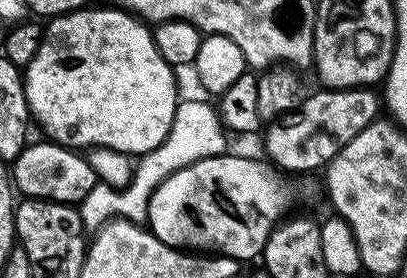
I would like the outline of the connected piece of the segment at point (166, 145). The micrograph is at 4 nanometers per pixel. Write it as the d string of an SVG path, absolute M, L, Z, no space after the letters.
M191 98L188 102L187 99L180 101L175 107L173 124L165 140L134 163L129 184L120 188L96 181L93 192L89 192L89 196L85 196L85 200L78 203L77 209L84 227L98 228L113 218L126 218L129 222L146 223L147 202L151 199L151 193L178 170L183 170L206 158L218 158L220 154L228 153L226 137L228 138L228 135L225 133L223 121L220 120L218 109L212 103L210 106L199 98Z

